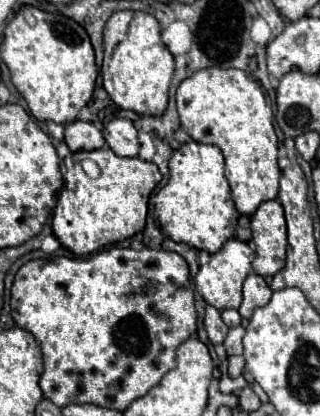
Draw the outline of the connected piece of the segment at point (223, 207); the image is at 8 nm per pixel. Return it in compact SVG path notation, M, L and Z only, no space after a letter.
M188 141L180 145L170 159L170 179L154 195L156 223L166 237L208 253L216 253L236 233L236 211L224 177L224 157L216 145Z

